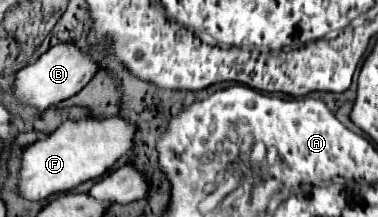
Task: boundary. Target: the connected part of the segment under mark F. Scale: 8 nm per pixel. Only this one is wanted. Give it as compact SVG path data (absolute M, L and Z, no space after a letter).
M120 117L106 119L80 119L78 123L66 121L46 139L36 141L22 149L20 173L16 183L16 195L28 201L42 201L54 193L66 193L82 181L100 177L120 157L132 149L134 127Z

